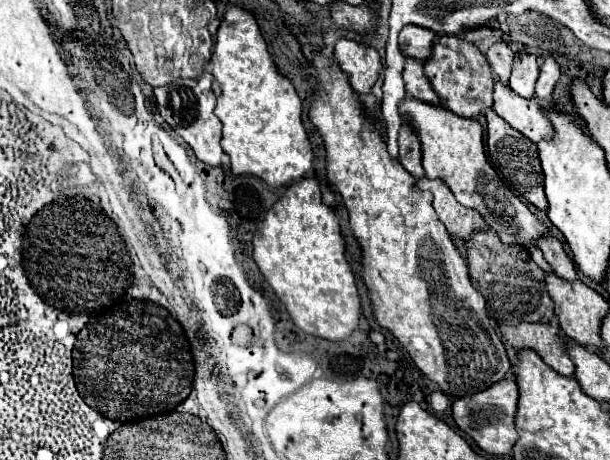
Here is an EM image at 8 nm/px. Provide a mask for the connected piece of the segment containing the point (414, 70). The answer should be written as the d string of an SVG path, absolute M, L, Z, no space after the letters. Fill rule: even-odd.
M412 57L404 59L404 71L402 71L404 83L406 83L406 95L414 97L414 99L422 99L426 103L440 103L438 95L432 91L424 71L422 71L422 63L418 63Z

